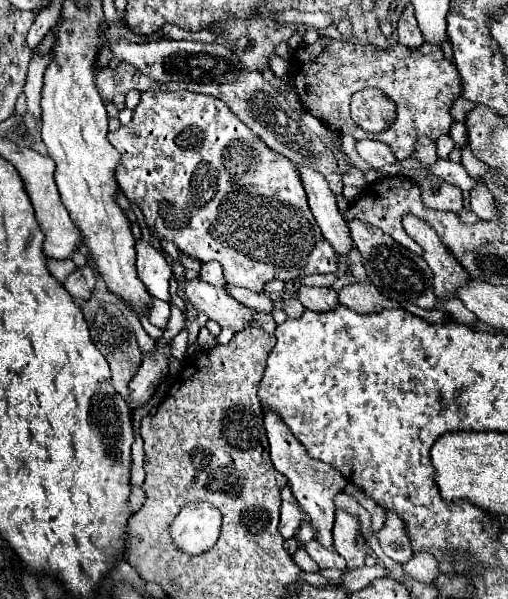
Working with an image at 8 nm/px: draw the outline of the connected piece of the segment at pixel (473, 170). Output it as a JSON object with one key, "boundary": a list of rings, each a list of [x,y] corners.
{"boundary":[[[468,145],[462,149],[462,165],[466,167],[466,171],[468,171],[468,175],[472,179],[484,179],[484,175],[490,171],[490,167],[486,163],[482,163],[480,159],[476,159],[472,155],[472,151],[470,151]]]}

